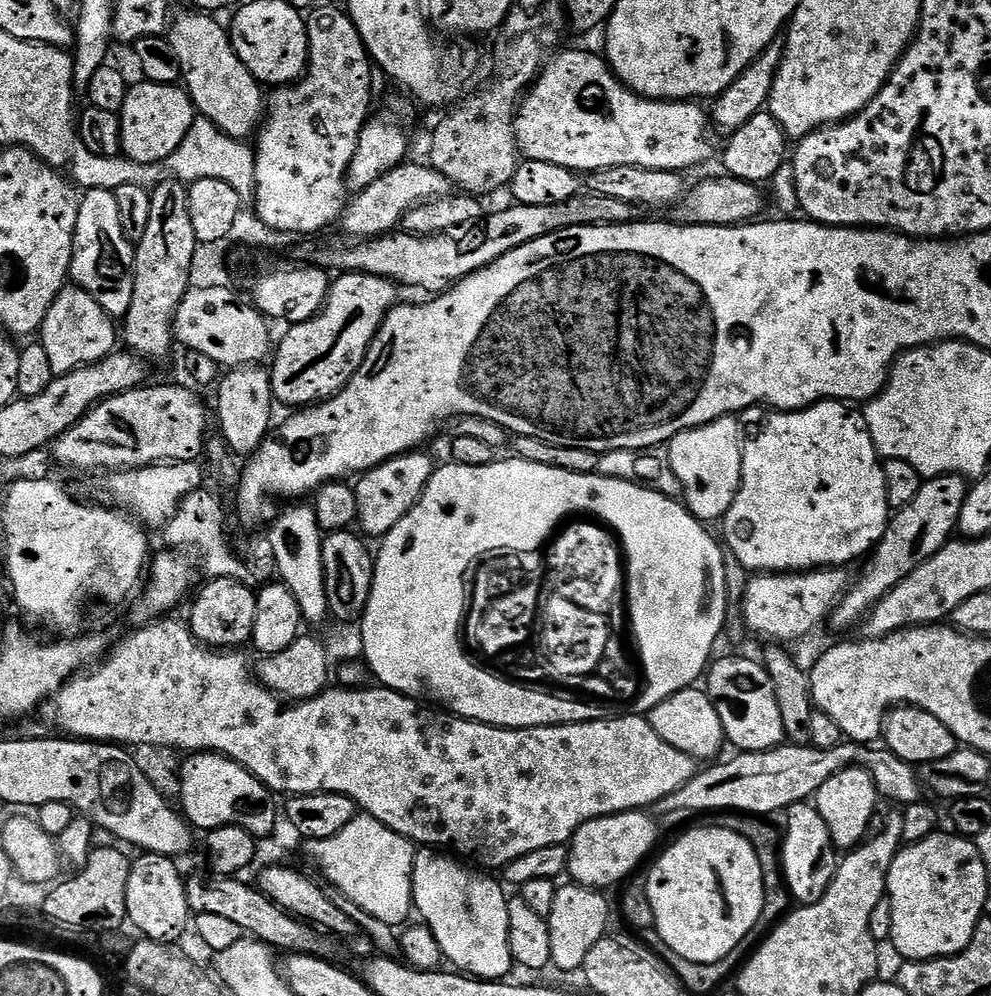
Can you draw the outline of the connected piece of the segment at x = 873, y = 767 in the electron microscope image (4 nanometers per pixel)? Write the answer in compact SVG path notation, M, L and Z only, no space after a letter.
M785 742L776 748L761 752L732 754L729 760L721 759L686 782L674 794L662 798L654 806L657 817L672 816L675 812L712 812L729 810L761 818L771 817L771 812L783 813L796 804L811 801L822 782L834 778L847 768L864 768L874 782L877 793L899 806L921 803L922 785L917 769L883 746L869 746L855 742L842 742L830 750L813 748L811 744Z

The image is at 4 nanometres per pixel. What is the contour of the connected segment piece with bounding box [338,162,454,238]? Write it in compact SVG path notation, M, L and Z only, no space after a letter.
M405 162L399 168L390 170L374 186L366 186L366 190L355 193L350 203L345 207L343 216L340 217L339 227L344 227L343 235L348 238L371 238L384 236L393 231L403 221L404 216L411 208L424 203L426 200L436 200L440 196L449 195L453 191L453 184L438 170L423 163Z

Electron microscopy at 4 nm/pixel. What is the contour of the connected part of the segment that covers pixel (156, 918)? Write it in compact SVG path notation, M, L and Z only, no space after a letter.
M153 852L137 857L132 860L130 879L126 882L128 924L136 927L143 939L176 944L183 938L187 928L189 931L190 917L193 915L186 902L185 873L180 873L176 865L179 863L173 857L159 856Z

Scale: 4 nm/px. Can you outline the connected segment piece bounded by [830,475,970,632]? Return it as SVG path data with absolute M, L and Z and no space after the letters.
M957 475L925 479L910 506L899 509L889 519L884 536L867 557L868 565L865 566L864 573L857 580L855 577L840 603L832 609L830 624L840 632L854 627L856 623L857 627L876 607L876 603L890 594L890 590L894 590L894 586L898 586L902 578L906 578L906 574L918 570L918 566L922 566L926 558L938 554L938 550L942 550L957 531L969 487L969 481Z

